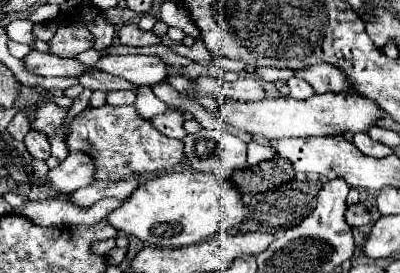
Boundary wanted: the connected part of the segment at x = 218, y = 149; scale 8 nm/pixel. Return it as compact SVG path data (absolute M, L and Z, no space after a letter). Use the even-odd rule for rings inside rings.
M200 129L194 135L186 135L182 141L184 155L196 171L214 173L228 179L236 169L246 167L246 143L236 135Z

